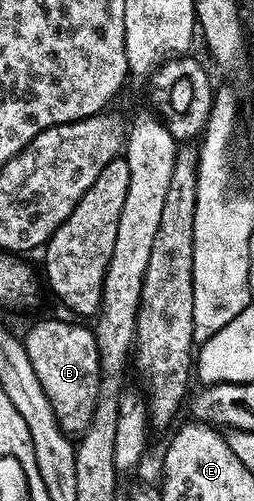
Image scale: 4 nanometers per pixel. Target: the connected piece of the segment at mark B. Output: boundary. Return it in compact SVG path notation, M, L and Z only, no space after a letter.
M72 321L38 322L23 335L22 347L33 363L61 430L67 435L79 435L90 427L94 407L100 398L100 356L95 332L84 326L87 324Z

